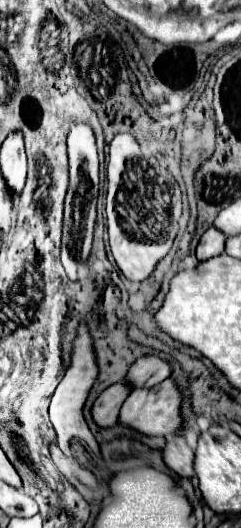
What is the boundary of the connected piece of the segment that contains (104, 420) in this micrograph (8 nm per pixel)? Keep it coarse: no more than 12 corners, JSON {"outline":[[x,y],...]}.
{"outline":[[125,381],[107,387],[93,403],[97,427],[117,423],[119,407],[129,395]]}

